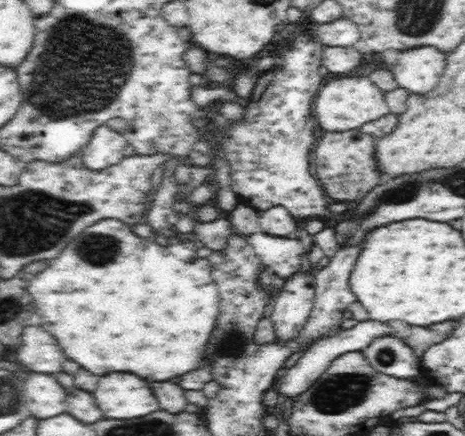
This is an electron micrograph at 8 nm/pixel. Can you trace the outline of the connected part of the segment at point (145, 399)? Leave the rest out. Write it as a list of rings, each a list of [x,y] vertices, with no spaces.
[[[107,374],[92,395],[105,419],[129,420],[160,410],[149,386],[135,374]]]

